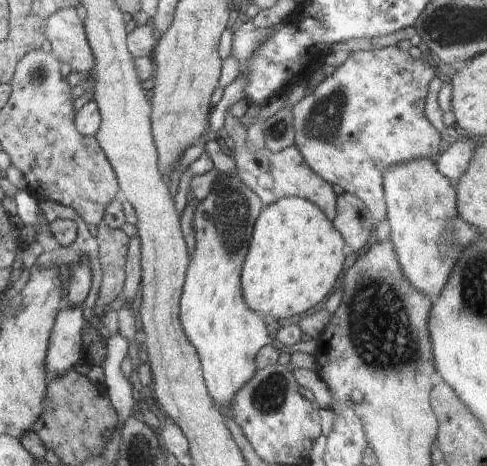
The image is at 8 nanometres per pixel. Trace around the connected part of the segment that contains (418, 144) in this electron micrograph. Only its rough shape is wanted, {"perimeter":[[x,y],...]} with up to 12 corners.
{"perimeter":[[351,52],[292,108],[309,168],[386,219],[385,171],[431,160],[438,73]]}

